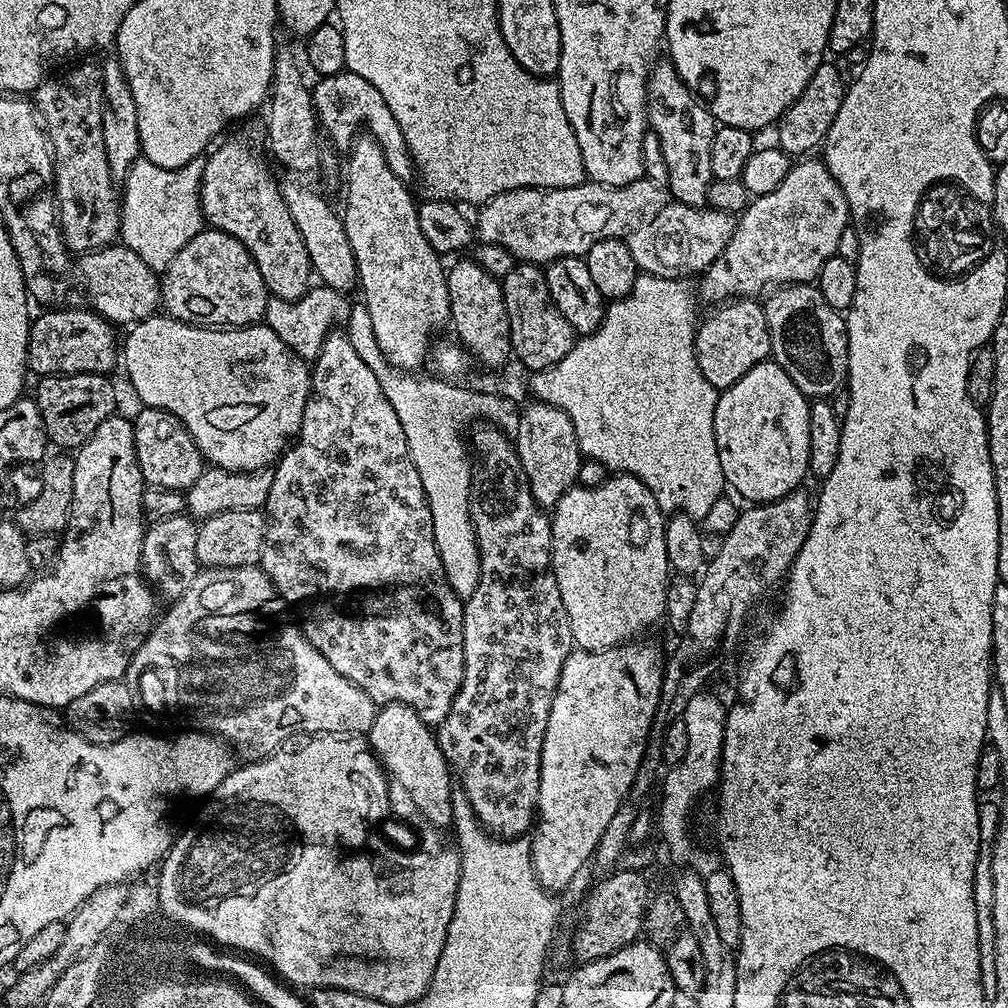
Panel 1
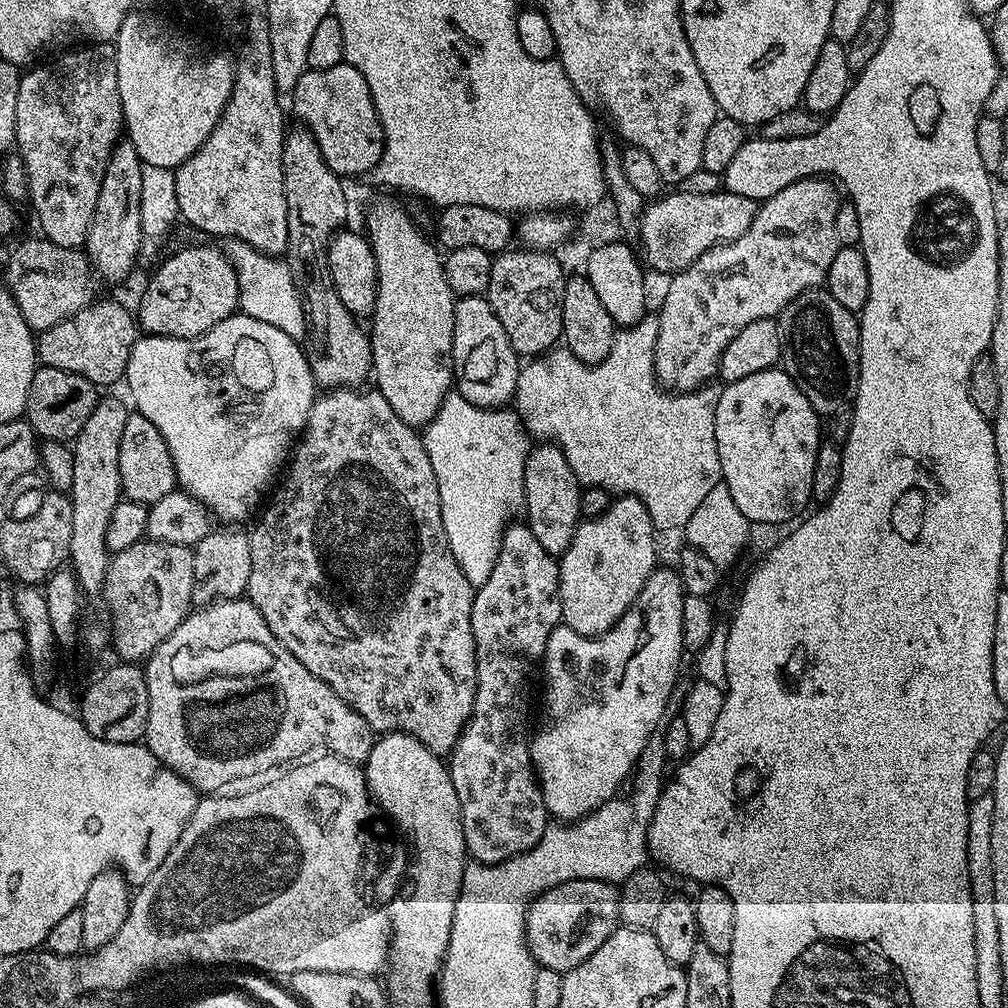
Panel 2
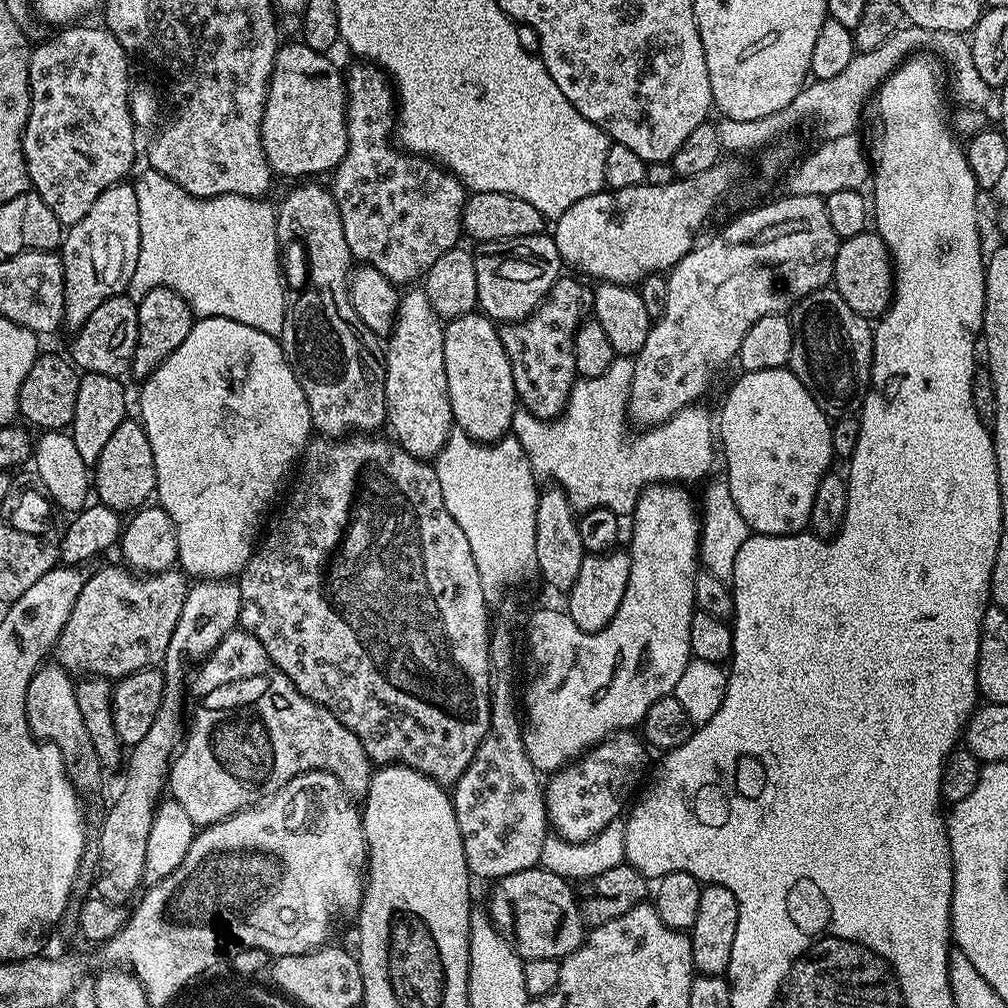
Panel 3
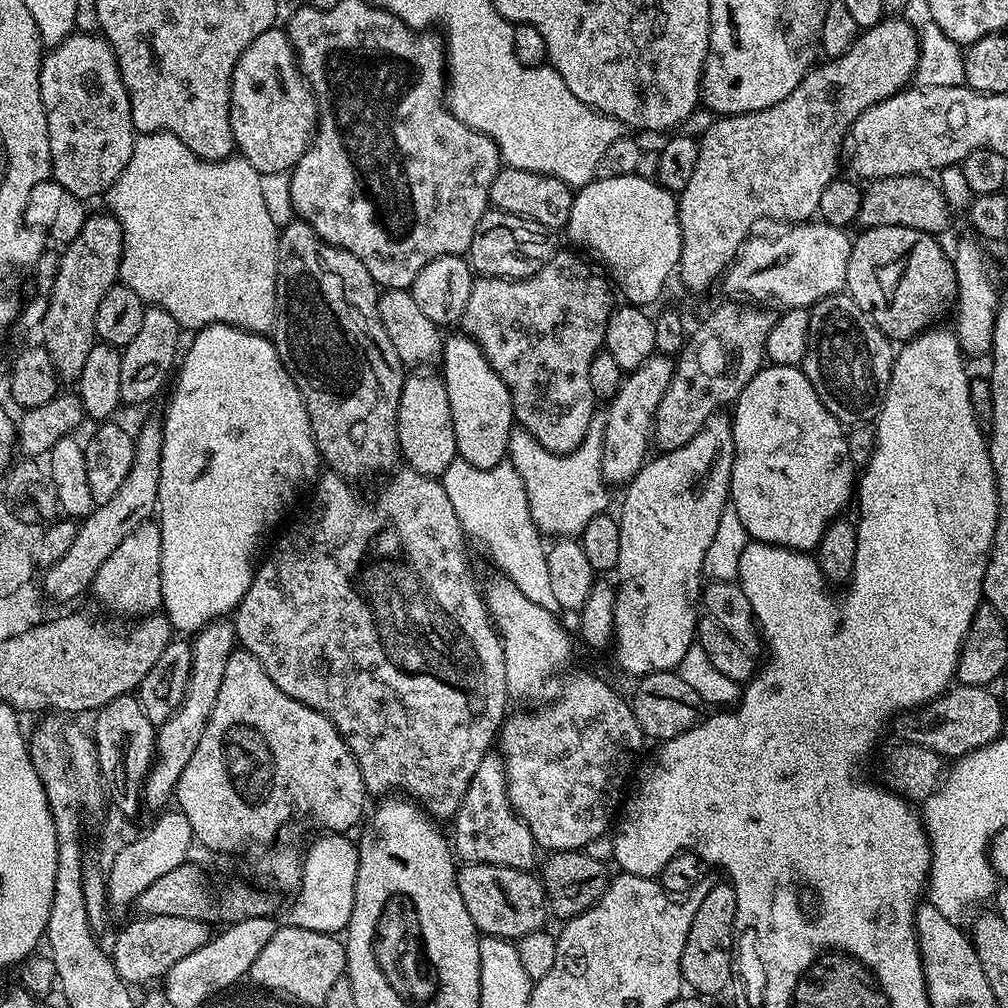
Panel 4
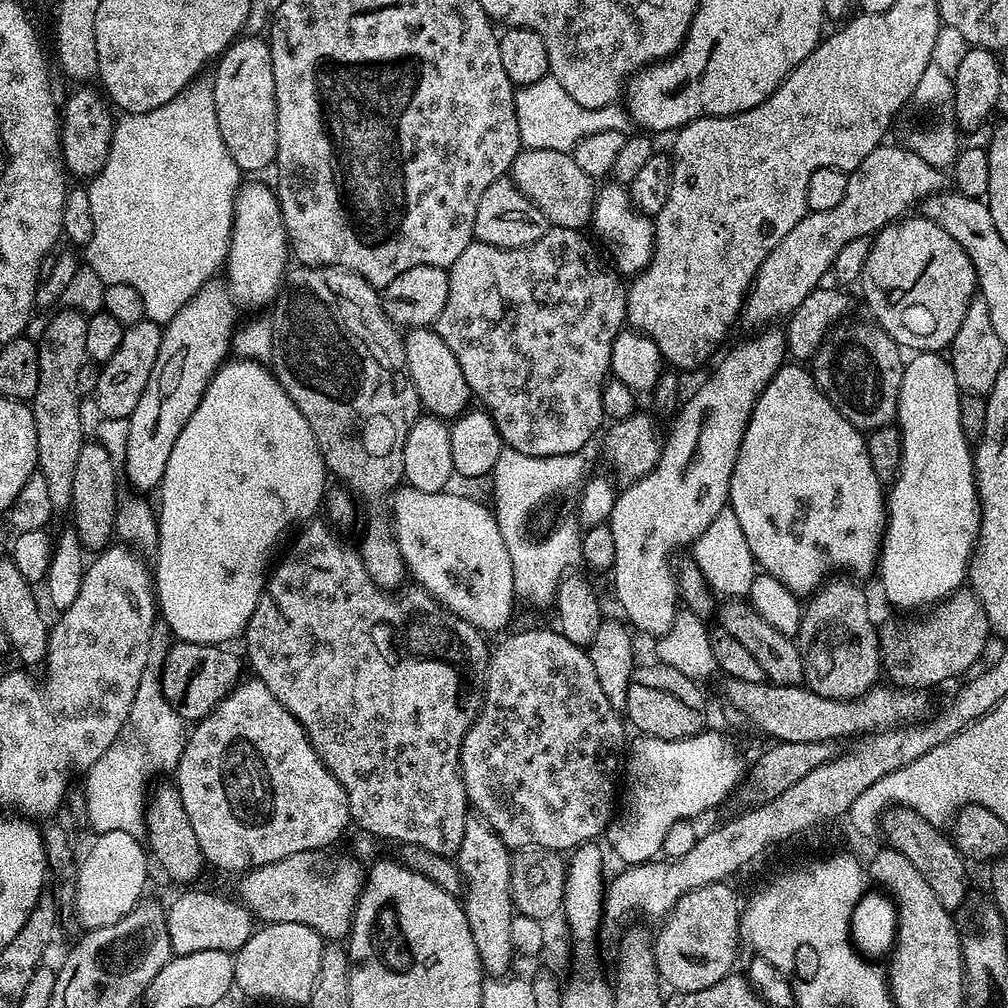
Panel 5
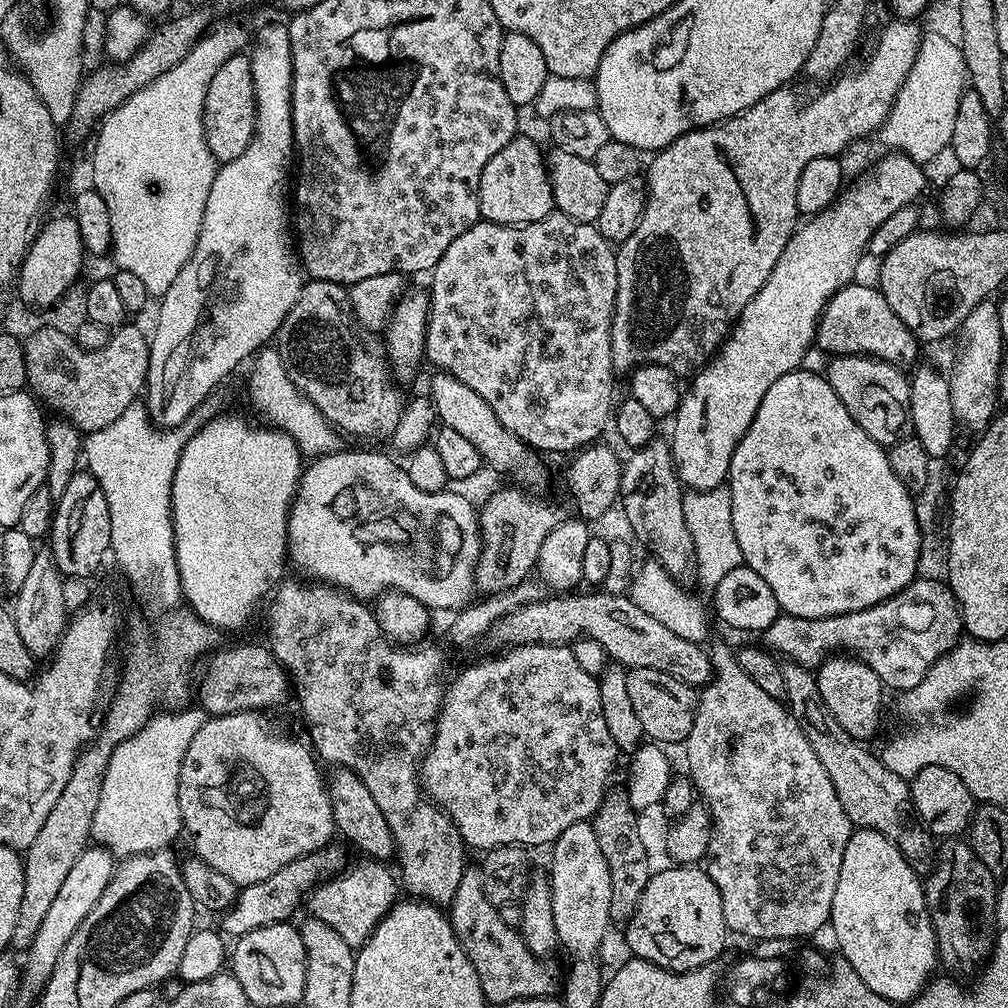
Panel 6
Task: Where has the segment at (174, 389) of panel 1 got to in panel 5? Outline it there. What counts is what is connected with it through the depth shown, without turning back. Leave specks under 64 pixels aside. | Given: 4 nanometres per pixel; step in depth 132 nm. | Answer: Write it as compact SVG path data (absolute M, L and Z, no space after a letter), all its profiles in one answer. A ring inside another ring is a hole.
M232 358L221 364L220 369L216 371L210 382L210 386L202 394L202 402L198 402L198 410L194 410L194 414L190 414L190 422L186 422L186 426L182 426L182 434L178 434L178 442L174 442L174 450L170 450L170 462L166 462L166 474L164 479L160 481L158 489L158 495L160 495L160 508L158 504L160 543L156 545L154 553L154 559L156 559L154 595L159 615L162 617L163 623L164 620L168 623L169 629L167 628L167 631L169 633L172 631L176 635L177 641L185 640L199 644L224 646L232 642L228 640L234 639L235 636L237 639L250 622L250 618L254 614L254 606L258 606L258 598L264 589L270 565L277 553L281 551L280 543L284 539L287 541L297 529L309 523L319 513L316 512L319 508L321 511L326 500L326 489L329 487L329 485L327 486L328 480L330 481L330 473L324 466L320 447L314 438L314 430L310 430L310 422L306 422L306 418L302 418L302 410L298 410L298 406L294 406L294 402L290 402L286 390L282 390L275 375L263 363L254 360Z

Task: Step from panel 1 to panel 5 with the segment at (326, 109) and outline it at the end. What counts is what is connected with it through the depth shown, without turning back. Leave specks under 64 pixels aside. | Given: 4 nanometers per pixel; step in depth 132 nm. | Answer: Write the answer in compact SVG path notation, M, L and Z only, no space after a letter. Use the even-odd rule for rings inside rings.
M244 34L215 61L216 73L210 76L214 110L226 149L241 173L260 172L276 159L276 95L274 66L268 40L256 34Z

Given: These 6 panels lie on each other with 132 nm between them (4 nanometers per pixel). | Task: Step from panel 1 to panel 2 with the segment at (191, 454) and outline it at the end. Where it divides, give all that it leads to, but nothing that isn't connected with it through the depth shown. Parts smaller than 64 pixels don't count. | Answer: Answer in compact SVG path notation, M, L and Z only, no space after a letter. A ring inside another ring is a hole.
M135 410L129 411L122 430L122 442L118 446L118 478L123 499L149 506L178 488L174 458L170 446L166 446L166 438L158 434L158 426L154 426L150 418Z

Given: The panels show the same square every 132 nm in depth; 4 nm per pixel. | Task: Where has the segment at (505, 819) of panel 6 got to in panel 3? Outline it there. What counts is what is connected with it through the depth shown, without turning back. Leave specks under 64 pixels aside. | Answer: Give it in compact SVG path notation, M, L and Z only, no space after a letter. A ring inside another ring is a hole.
M635 731L613 732L596 747L589 748L579 760L549 775L543 785L544 805L548 811L549 825L555 833L577 844L594 838L606 830L606 826L617 823L629 803L628 795L632 787L639 782L648 764L644 748L645 741Z

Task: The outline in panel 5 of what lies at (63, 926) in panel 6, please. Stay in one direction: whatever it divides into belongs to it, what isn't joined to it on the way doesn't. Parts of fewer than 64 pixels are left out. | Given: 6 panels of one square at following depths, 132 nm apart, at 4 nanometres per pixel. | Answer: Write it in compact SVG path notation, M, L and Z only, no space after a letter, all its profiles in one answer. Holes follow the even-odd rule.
M126 830L101 832L88 848L84 861L79 861L74 872L74 905L76 920L81 929L91 930L116 924L130 910L136 908L136 883L140 880L140 855L146 848L137 837L126 834Z

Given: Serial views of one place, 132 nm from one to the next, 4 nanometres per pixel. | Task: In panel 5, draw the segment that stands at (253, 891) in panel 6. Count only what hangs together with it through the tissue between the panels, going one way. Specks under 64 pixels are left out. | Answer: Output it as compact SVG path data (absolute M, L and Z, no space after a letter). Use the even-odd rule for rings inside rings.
M196 890L181 891L184 893L172 905L167 905L166 908L164 921L170 934L170 946L173 953L178 956L185 956L186 954L194 954L202 950L218 950L219 952L227 952L229 954L239 952L240 947L252 937L254 931L254 917L250 909L236 898L227 900L224 896L214 896L210 892L192 891Z

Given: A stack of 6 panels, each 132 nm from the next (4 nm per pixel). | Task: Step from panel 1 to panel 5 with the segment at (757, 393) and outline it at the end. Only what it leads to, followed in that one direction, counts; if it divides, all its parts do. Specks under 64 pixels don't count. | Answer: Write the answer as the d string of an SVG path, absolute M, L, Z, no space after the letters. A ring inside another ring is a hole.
M796 362L785 363L776 371L774 378L762 390L758 402L752 408L750 422L746 426L746 434L742 438L742 446L738 450L738 458L734 462L734 474L730 478L728 504L738 514L738 523L742 525L742 534L746 534L746 542L750 546L750 554L756 559L757 565L767 575L782 582L786 590L790 590L797 598L811 597L817 588L821 587L837 573L856 576L868 576L877 571L880 559L880 542L884 539L886 527L886 488L880 483L878 474L874 474L874 466L870 466L870 454L866 454L866 436L861 429L855 428L841 412L826 398L826 394L816 384L811 371Z

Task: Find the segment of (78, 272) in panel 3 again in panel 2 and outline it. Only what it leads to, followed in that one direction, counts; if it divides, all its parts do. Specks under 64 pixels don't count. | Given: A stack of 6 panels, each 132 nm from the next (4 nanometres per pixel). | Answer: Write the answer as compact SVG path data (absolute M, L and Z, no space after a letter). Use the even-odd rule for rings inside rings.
M127 138L117 140L98 190L98 206L94 206L90 230L84 243L92 270L101 281L126 279L140 256L140 243L145 243L142 228L143 168L144 164L132 141Z

